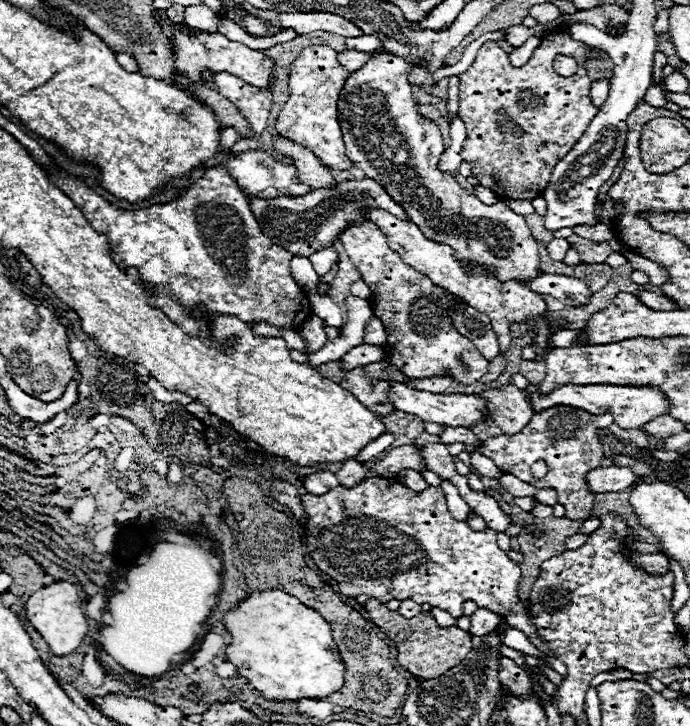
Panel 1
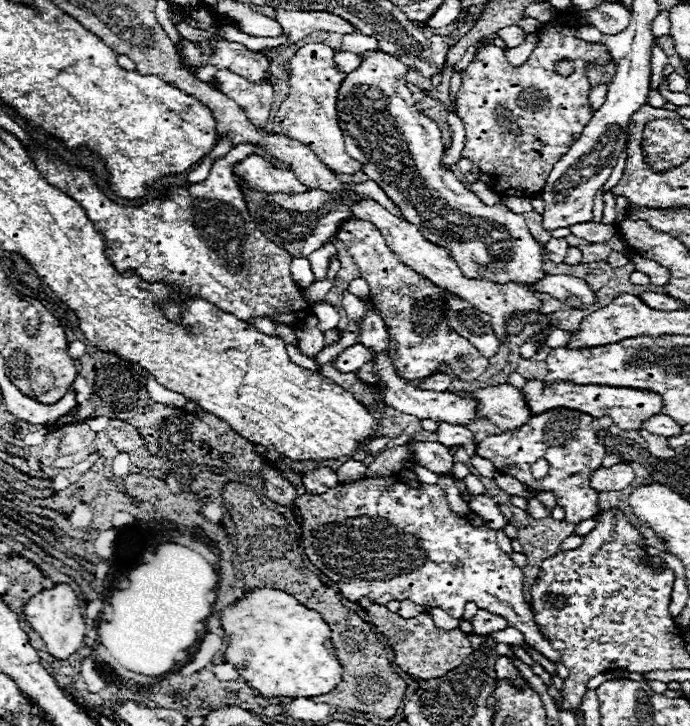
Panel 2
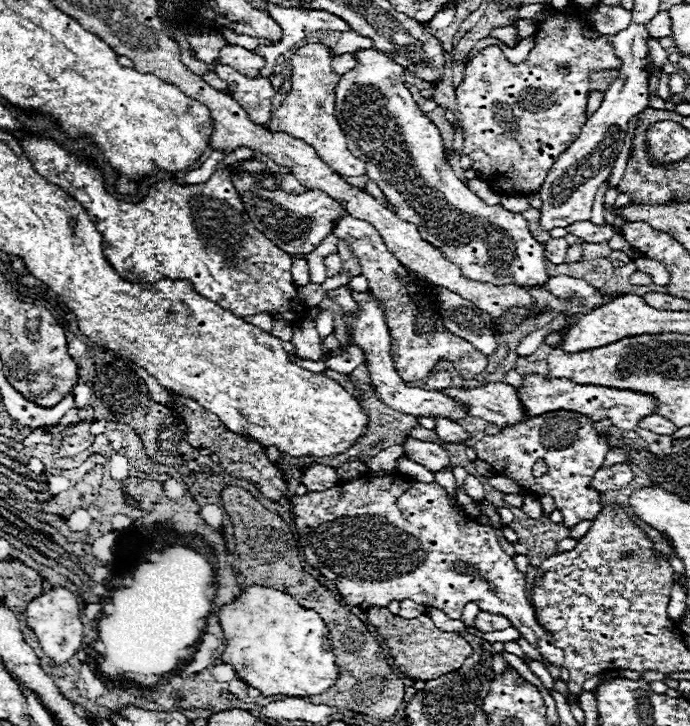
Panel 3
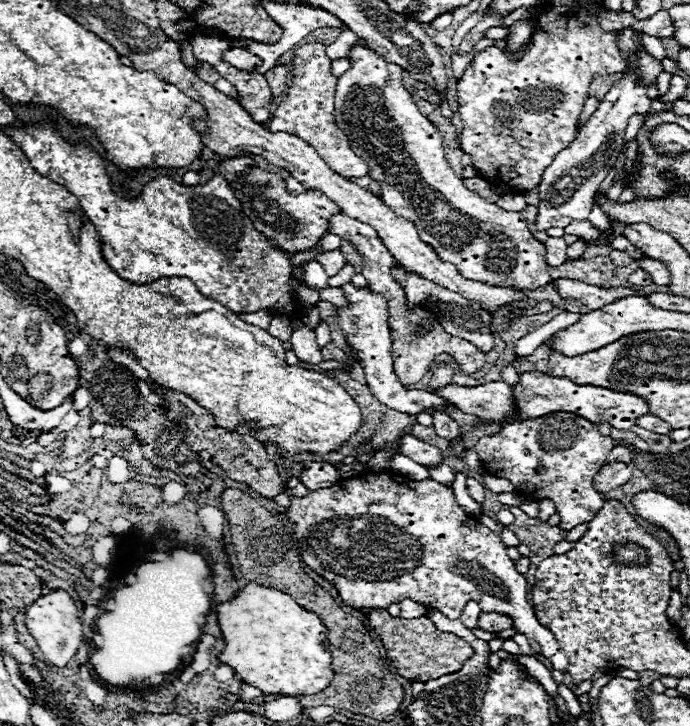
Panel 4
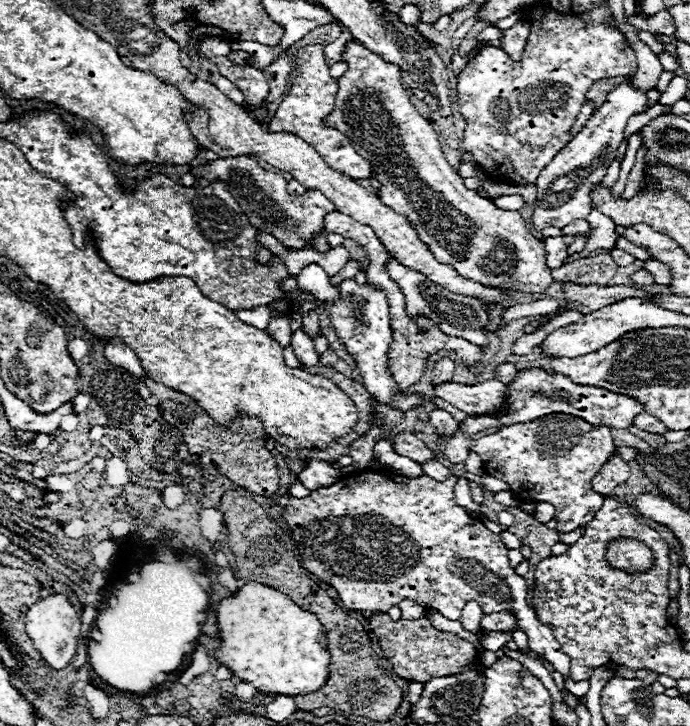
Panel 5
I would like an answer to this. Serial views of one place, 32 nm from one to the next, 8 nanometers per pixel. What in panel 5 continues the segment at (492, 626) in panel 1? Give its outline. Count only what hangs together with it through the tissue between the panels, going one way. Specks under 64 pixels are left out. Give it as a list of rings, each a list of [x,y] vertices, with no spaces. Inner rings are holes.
[[[492,612],[484,614],[480,620],[482,630],[486,632],[498,632],[498,630],[514,630],[516,628],[516,618],[512,612]]]

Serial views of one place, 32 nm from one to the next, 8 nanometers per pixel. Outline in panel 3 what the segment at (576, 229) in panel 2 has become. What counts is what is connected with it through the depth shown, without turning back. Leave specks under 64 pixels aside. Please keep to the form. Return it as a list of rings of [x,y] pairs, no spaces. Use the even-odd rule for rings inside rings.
[[[590,220],[574,222],[574,224],[566,226],[566,230],[568,230],[568,234],[574,234],[586,242],[608,242],[616,234],[616,230],[612,226],[596,226]]]

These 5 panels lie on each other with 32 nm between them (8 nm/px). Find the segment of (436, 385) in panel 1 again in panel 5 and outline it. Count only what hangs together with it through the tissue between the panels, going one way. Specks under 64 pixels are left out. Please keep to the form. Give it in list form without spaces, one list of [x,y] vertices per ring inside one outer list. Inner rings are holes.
[[[444,356],[444,358],[436,360],[436,364],[434,364],[434,370],[432,370],[432,374],[434,374],[434,380],[432,380],[432,384],[448,382],[448,380],[452,378],[454,370],[456,370],[456,362],[454,362],[452,358]]]

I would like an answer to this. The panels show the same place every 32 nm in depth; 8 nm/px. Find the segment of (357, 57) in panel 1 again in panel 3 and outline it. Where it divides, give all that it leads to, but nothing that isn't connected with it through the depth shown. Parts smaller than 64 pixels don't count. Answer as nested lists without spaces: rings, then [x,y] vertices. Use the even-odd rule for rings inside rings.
[[[344,54],[344,56],[336,56],[334,58],[334,62],[332,62],[332,68],[336,68],[336,72],[340,72],[340,74],[344,74],[344,72],[348,72],[348,70],[352,70],[354,68],[354,58],[352,58],[352,54]]]

